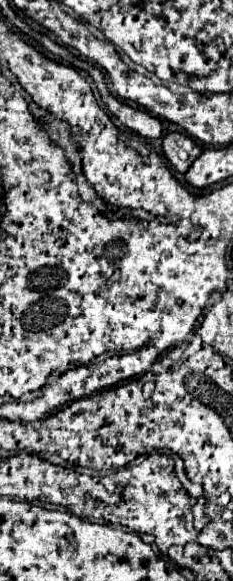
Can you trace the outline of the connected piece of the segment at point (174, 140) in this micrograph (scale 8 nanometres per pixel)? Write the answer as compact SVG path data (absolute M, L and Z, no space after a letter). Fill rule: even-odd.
M169 133L163 137L163 153L165 157L169 159L169 163L179 171L179 173L185 173L191 163L197 159L197 155L201 155L201 147L187 135L183 133ZM185 149L189 153L189 159L187 161L181 161L179 159L179 151Z

